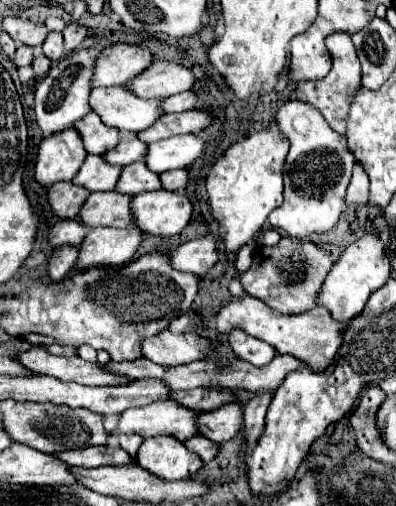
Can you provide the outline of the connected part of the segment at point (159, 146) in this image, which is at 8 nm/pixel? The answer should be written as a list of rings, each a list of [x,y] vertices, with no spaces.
[[[183,134],[169,140],[157,140],[149,144],[145,166],[149,166],[149,170],[157,174],[175,170],[175,168],[187,168],[201,156],[203,150],[205,150],[205,140],[195,134]]]

